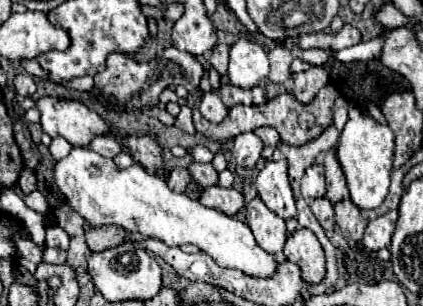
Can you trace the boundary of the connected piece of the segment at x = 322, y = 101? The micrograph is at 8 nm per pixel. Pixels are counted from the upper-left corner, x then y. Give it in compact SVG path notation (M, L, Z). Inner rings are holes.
M327 85L323 87L309 105L303 105L299 103L291 93L281 93L277 95L275 99L263 103L263 105L236 105L229 109L229 117L221 123L221 125L213 125L209 121L205 121L199 113L197 107L193 107L193 125L199 133L215 139L215 141L223 141L223 139L231 139L235 135L239 135L243 132L253 131L255 127L261 127L261 125L269 125L273 129L279 131L281 135L281 141L287 143L287 145L305 145L307 141L313 141L315 137L319 137L331 123L333 123L333 103L335 99L339 97L337 89L333 85Z

